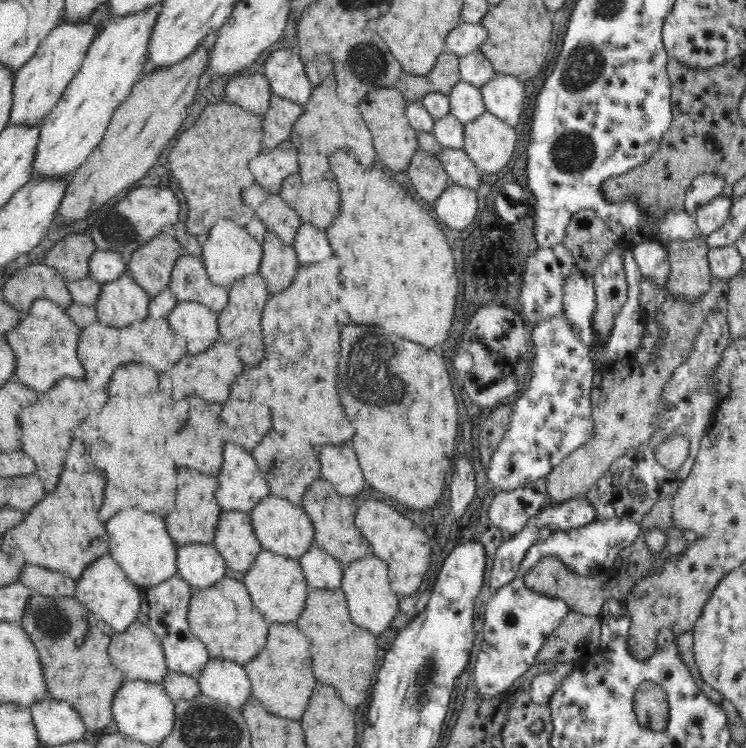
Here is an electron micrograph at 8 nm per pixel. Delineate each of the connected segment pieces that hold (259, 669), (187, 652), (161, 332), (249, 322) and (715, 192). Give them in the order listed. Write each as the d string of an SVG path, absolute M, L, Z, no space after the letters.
M295 622L269 623L264 648L256 658L243 665L250 680L251 696L258 699L268 713L290 720L302 718L316 684L312 674L312 658L308 658L308 654L310 642Z
M176 574L156 586L140 586L140 612L137 620L147 624L162 641L164 656L170 671L195 677L206 666L210 656L205 644L192 631L188 624L188 600L192 587Z
M151 316L140 318L126 327L104 326L96 322L81 328L76 352L86 370L86 382L96 390L104 390L108 386L112 370L120 364L148 362L154 370L164 370L164 366L173 366L182 356L188 355L186 341L173 332L168 320Z
M248 275L226 290L228 304L217 314L219 333L224 338L240 338L248 346L260 346L262 310L270 296L264 277Z
M718 173L699 174L686 189L685 210L694 215L699 206L706 205L708 201L722 195L725 183L724 177Z

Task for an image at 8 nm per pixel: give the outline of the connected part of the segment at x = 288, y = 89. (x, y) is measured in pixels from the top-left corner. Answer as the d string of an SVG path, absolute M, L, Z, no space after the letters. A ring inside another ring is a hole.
M295 49L272 51L263 65L263 75L273 93L301 105L307 104L313 87L304 71L304 63Z

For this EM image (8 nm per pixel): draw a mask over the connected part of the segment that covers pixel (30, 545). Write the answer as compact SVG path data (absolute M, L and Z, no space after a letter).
M72 440L68 458L64 460L64 472L60 476L60 484L56 486L56 490L48 494L44 500L40 500L36 506L32 506L30 508L32 512L21 520L22 524L18 528L10 529L10 536L16 540L15 544L18 544L20 550L24 552L25 564L30 563L62 572L76 580L80 578L86 566L94 563L102 555L108 554L108 532L104 530L104 522L98 520L98 506L102 504L100 498L104 498L104 474L96 468L84 444L80 440Z

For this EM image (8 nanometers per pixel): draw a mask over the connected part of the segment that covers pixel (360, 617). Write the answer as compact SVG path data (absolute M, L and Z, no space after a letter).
M371 553L365 558L343 565L340 588L345 594L352 622L370 630L374 636L382 634L386 628L389 628L390 622L398 612L399 596L392 593L388 566L384 560Z

